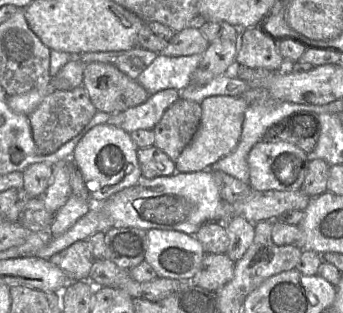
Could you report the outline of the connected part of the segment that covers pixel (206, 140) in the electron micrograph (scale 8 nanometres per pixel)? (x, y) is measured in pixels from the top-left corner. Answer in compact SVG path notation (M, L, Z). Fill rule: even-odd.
M211 96L201 102L202 115L192 141L174 162L177 172L205 171L214 163L230 154L238 145L242 133L244 113L249 107L241 97Z

